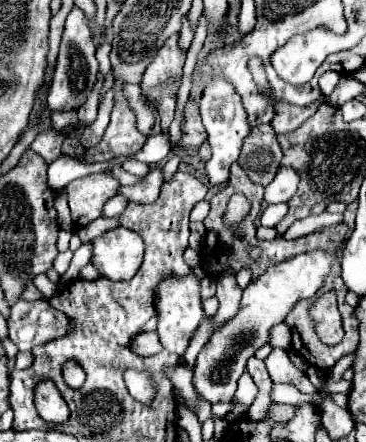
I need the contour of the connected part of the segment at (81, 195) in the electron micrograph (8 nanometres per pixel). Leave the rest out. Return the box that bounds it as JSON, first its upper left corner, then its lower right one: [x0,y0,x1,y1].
[67,173,119,227]

